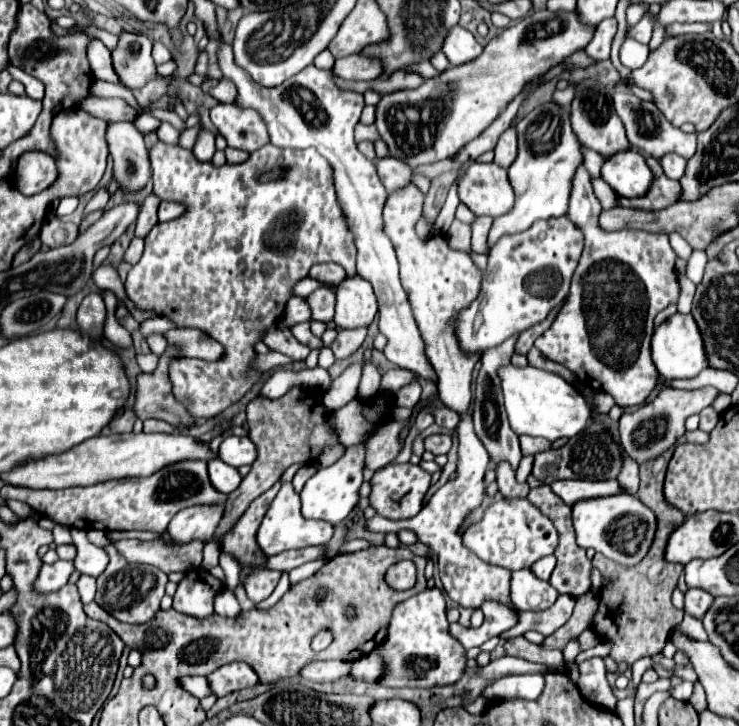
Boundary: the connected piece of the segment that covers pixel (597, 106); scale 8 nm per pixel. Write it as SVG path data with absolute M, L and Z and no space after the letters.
M582 79L574 83L574 99L570 107L570 123L574 129L574 135L578 135L578 141L588 147L598 151L602 157L612 155L614 151L626 151L630 149L630 143L624 135L624 125L618 119L612 103L612 93L602 85L598 79Z

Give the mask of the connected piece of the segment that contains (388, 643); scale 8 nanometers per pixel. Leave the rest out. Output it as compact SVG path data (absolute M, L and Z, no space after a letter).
M434 587L434 589L426 589L406 601L398 603L398 607L392 613L386 641L378 647L378 653L388 663L388 673L382 679L382 685L386 685L386 687L434 687L434 685L446 685L446 683L458 681L464 675L466 657L464 657L464 647L448 631L444 593Z

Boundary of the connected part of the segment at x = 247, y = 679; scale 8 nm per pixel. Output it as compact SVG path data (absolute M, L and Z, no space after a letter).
M246 663L224 665L214 673L206 675L206 679L210 679L210 687L216 697L228 695L232 691L240 691L244 687L252 687L258 683L258 675L254 675L254 671L246 667Z

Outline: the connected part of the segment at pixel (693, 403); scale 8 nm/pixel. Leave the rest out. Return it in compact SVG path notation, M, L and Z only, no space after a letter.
M704 387L704 389L694 389L694 391L682 391L682 389L664 389L650 405L638 407L630 413L624 413L620 417L620 441L624 451L636 461L644 463L646 459L654 459L666 449L670 449L682 435L684 435L684 421L686 417L700 413L712 401L718 397L716 387Z

